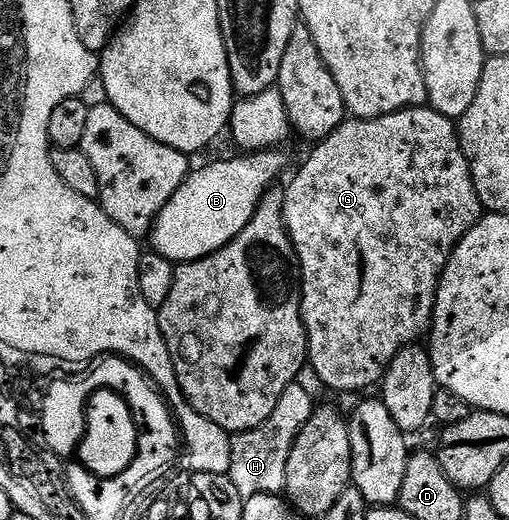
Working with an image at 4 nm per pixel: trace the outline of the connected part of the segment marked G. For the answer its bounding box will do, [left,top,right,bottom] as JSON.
[283,106,484,392]

